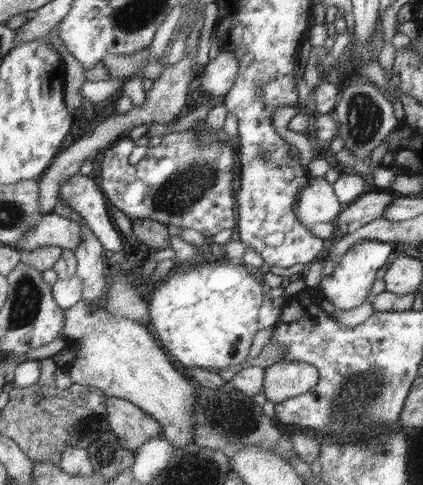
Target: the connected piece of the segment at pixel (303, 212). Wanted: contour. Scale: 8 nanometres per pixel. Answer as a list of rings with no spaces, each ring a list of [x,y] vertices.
[[[310,176],[309,184],[302,190],[298,201],[297,219],[305,226],[334,223],[343,208],[325,176]]]

